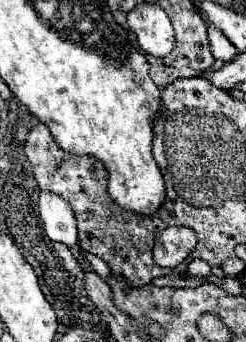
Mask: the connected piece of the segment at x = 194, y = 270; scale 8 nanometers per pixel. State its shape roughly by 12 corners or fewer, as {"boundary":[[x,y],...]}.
{"boundary":[[193,260],[187,274],[193,278],[207,278],[211,266],[203,260]]}

